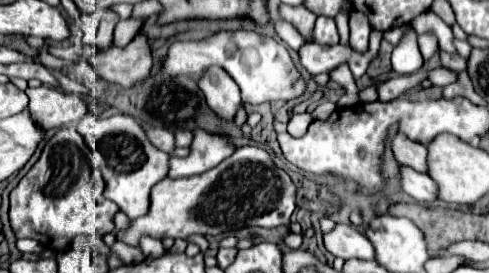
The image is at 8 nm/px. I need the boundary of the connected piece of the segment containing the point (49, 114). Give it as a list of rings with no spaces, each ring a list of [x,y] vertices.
[[[48,86],[28,88],[26,94],[30,98],[28,108],[30,108],[32,116],[36,118],[36,122],[40,126],[46,126],[46,130],[76,122],[88,110],[86,102],[82,98],[64,94],[58,88],[48,88]]]

